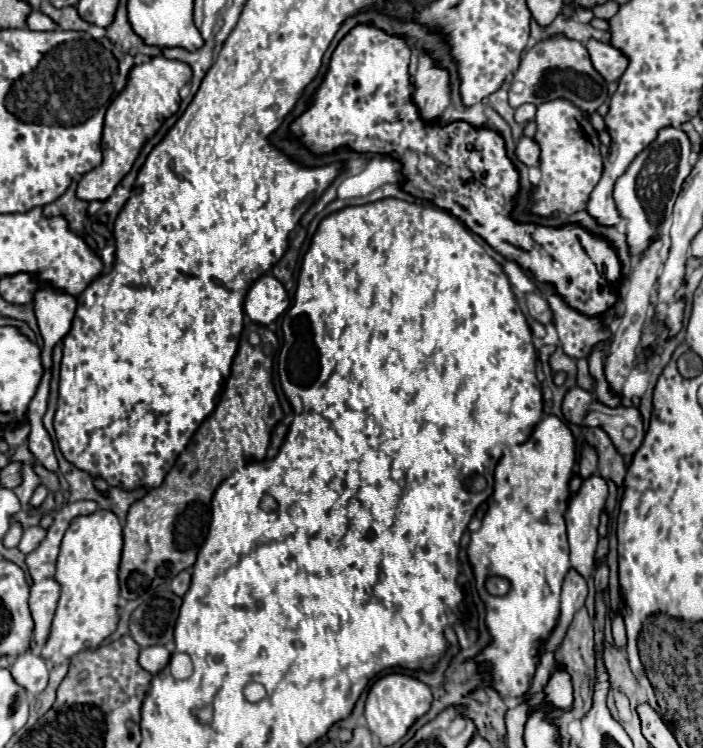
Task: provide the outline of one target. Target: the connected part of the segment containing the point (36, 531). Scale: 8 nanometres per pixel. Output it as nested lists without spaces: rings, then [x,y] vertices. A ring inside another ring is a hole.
[[[32,526],[32,528],[24,530],[24,536],[22,536],[20,544],[18,544],[20,552],[24,552],[24,554],[32,552],[32,550],[34,550],[42,540],[44,540],[44,534],[46,534],[46,530],[40,528],[40,526]]]

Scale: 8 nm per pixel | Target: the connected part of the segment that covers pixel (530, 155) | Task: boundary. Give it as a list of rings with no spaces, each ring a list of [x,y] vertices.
[[[520,138],[516,142],[516,158],[526,164],[526,166],[538,166],[538,156],[540,156],[540,150],[536,146],[536,142],[532,142],[532,138]]]

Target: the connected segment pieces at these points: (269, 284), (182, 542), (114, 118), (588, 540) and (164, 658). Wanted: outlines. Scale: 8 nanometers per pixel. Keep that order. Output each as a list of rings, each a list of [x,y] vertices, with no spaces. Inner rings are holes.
[[[264,274],[248,290],[246,302],[244,302],[244,312],[250,316],[250,320],[268,326],[288,306],[290,306],[290,302],[288,302],[288,294],[286,294],[284,286],[272,274]]]
[[[258,324],[242,330],[240,346],[232,364],[226,390],[216,410],[200,424],[188,448],[178,456],[162,486],[136,500],[124,524],[124,550],[120,562],[120,596],[134,600],[146,590],[172,580],[178,572],[192,568],[200,544],[208,534],[210,500],[220,482],[232,474],[240,458],[264,460],[270,432],[282,420],[282,408],[272,384],[272,358],[278,340]]]
[[[156,56],[150,62],[136,64],[130,70],[130,78],[126,88],[118,94],[118,98],[108,106],[104,120],[104,136],[102,136],[102,154],[104,160],[94,170],[86,172],[78,182],[76,196],[86,202],[106,200],[118,182],[130,172],[142,144],[158,132],[166,118],[170,118],[180,106],[180,88],[188,84],[192,78],[192,70],[188,64],[178,60],[166,60],[164,56]]]
[[[588,476],[578,494],[570,500],[568,510],[564,514],[566,526],[568,526],[568,542],[570,542],[570,562],[572,568],[576,568],[584,578],[588,578],[592,574],[592,566],[594,566],[594,552],[596,552],[596,544],[598,544],[598,518],[600,512],[606,504],[606,496],[608,496],[608,482],[600,476]]]
[[[148,646],[140,650],[138,662],[146,672],[158,674],[170,662],[170,652],[164,646]]]

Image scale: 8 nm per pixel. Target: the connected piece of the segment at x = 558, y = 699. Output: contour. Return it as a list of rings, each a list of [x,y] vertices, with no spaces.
[[[562,668],[554,670],[554,674],[550,676],[546,684],[546,698],[552,706],[560,706],[560,708],[572,706],[572,684]]]

